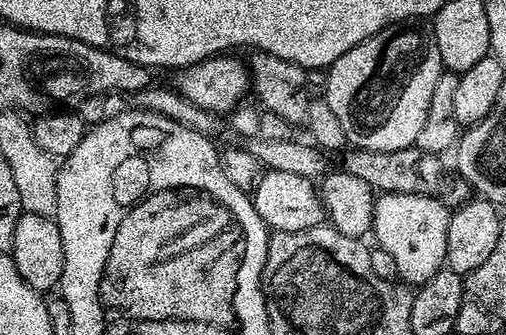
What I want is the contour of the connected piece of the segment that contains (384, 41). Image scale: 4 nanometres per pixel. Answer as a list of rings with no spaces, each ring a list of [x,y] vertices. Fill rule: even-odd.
[[[424,20],[395,22],[350,48],[350,52],[342,52],[342,56],[327,67],[328,83],[322,90],[322,97],[330,104],[334,116],[338,116],[349,143],[355,149],[394,152],[416,145],[418,132],[422,132],[422,124],[426,124],[426,112],[430,112],[430,99],[434,97],[438,76],[444,71],[431,25]]]

